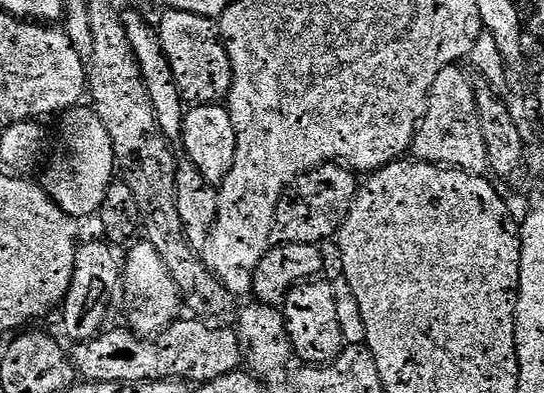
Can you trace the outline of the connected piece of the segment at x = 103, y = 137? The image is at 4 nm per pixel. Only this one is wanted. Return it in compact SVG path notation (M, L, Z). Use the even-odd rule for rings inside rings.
M80 104L66 111L61 121L59 147L41 177L41 185L70 218L82 220L90 214L91 217L98 215L99 206L105 200L105 192L116 177L113 140L90 105Z

